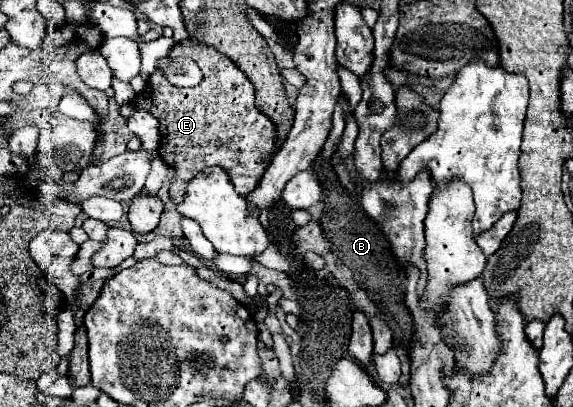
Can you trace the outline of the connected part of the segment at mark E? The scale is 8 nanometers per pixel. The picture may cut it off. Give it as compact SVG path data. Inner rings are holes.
M191 38L177 42L171 48L169 56L189 56L191 60L195 60L199 64L199 68L203 70L203 82L197 84L195 88L177 88L163 76L163 70L157 68L149 76L145 90L135 94L135 98L129 104L119 106L119 114L123 114L123 118L129 120L135 110L147 110L159 120L159 126L161 126L159 156L175 170L175 178L169 186L169 198L173 204L179 204L183 200L183 190L185 190L187 182L199 170L209 168L209 166L221 166L229 174L229 180L235 186L237 194L247 196L249 192L255 190L255 186L263 178L263 174L275 154L275 140L277 140L275 124L263 112L259 112L253 104L253 84L239 70L239 66L235 66L233 60L219 54L213 46L207 46L207 44L191 40Z

